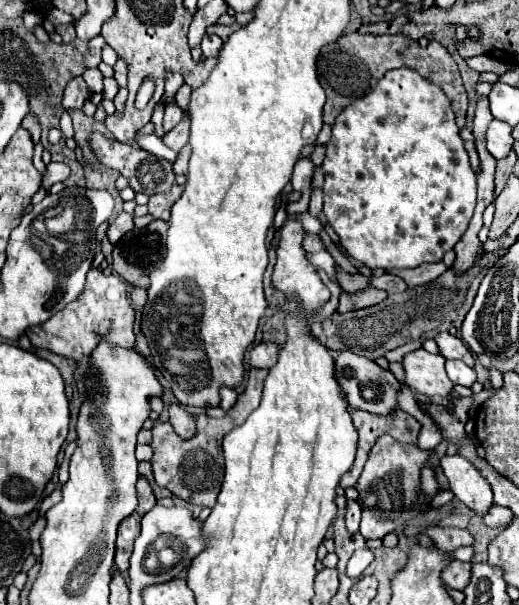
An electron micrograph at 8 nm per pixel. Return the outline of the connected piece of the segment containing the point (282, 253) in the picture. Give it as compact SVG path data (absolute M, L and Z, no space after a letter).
M294 219L286 221L284 227L282 227L282 237L280 237L280 247L278 247L278 261L276 261L276 267L274 267L274 273L272 273L272 283L274 283L276 289L284 291L288 295L288 299L298 297L300 303L304 305L304 309L314 311L322 303L328 301L330 291L326 289L326 285L316 275L316 267L312 267L308 263L306 251L302 247L302 239L304 239L302 225L298 221L294 221Z

